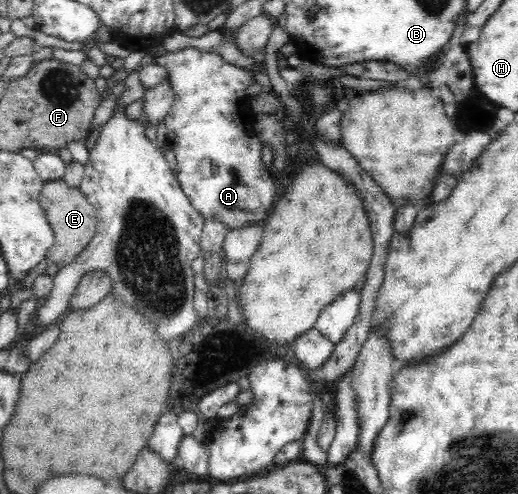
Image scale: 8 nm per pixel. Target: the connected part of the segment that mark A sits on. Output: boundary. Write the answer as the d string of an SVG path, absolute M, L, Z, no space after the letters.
M194 47L167 52L155 57L154 62L167 71L169 87L173 91L173 104L164 119L166 143L175 153L178 168L175 178L192 206L204 218L220 218L228 229L264 221L280 195L280 190L270 169L262 161L263 143L257 137L250 97L246 95L246 88L254 82L248 71L229 64L220 55L202 55Z

